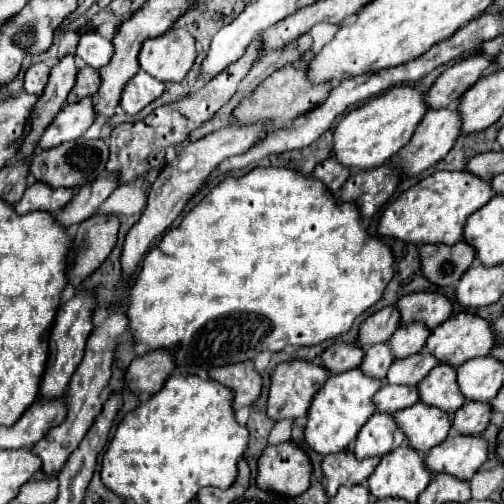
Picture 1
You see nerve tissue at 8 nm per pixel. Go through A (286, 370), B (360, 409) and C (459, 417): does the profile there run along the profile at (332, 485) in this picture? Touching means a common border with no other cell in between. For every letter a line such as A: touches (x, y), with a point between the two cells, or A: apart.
A: apart
B: touches (337, 453)
C: apart

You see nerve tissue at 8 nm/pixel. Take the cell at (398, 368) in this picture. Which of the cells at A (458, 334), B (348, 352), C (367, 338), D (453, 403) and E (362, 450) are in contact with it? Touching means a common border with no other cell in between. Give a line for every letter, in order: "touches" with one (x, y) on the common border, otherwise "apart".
A: touches (431, 354)
B: apart
C: apart
D: touches (427, 374)
E: apart

